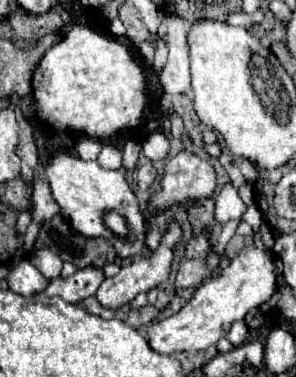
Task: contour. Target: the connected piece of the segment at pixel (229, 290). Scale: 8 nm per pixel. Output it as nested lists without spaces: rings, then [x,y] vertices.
[[[246,246],[234,260],[230,260],[220,276],[202,284],[178,314],[162,322],[154,322],[148,330],[148,342],[160,354],[206,350],[224,338],[236,320],[244,320],[252,308],[268,302],[276,288],[276,266],[270,252],[258,246]]]

